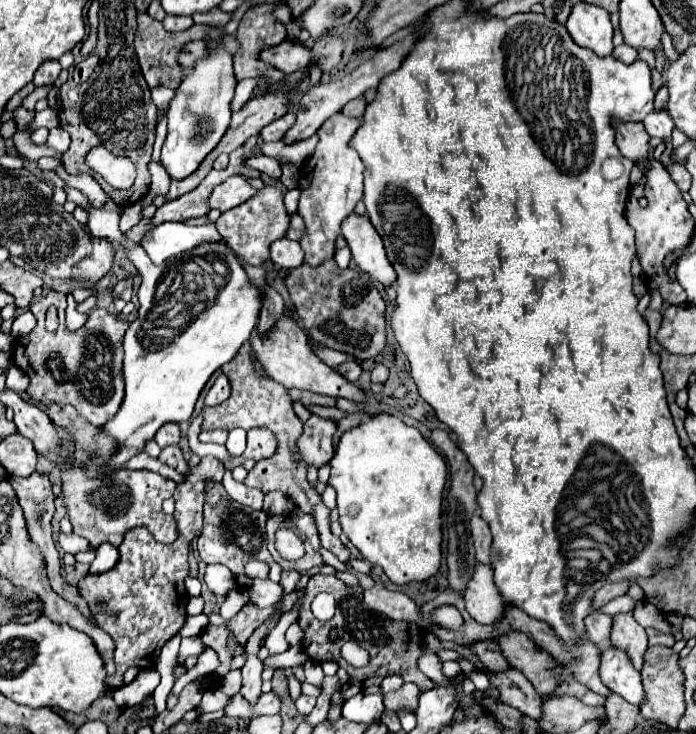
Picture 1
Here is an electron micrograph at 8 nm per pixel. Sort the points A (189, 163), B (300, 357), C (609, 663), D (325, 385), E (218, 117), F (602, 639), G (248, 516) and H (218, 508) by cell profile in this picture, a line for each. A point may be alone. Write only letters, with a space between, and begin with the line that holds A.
A E
B D
C
F
G H

